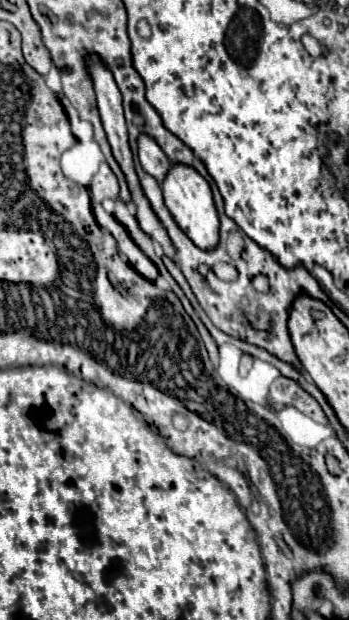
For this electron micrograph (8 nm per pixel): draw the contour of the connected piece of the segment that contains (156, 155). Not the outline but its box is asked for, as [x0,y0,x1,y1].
[138,135,172,183]

